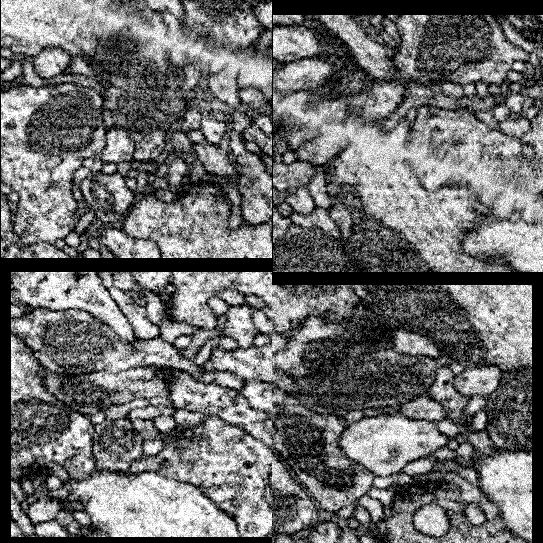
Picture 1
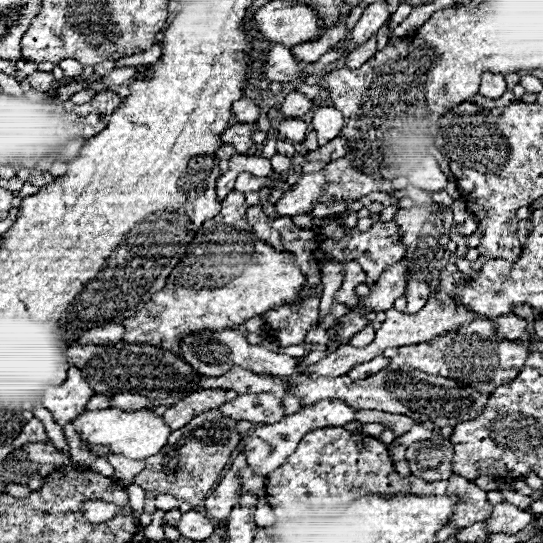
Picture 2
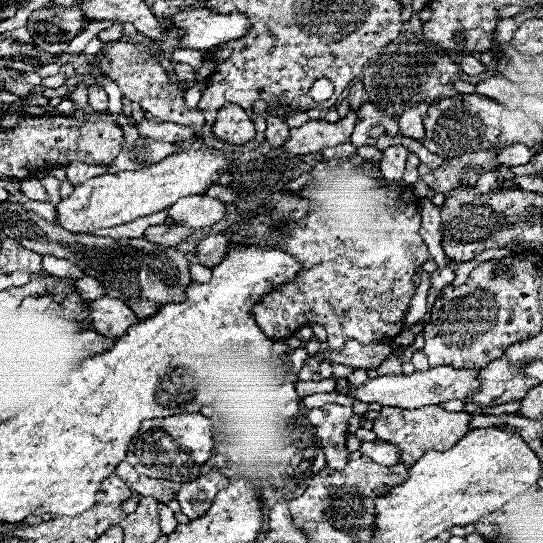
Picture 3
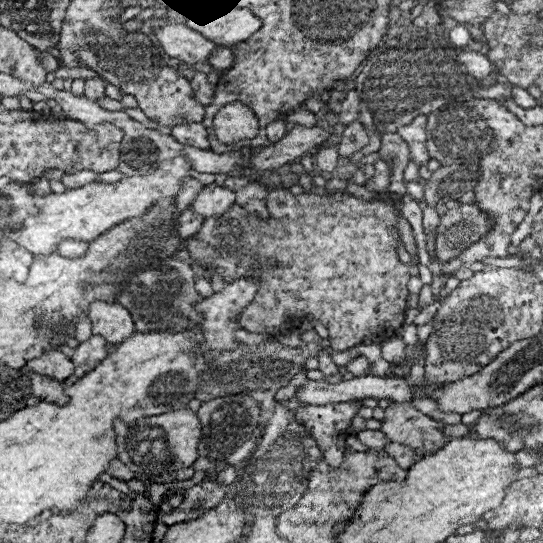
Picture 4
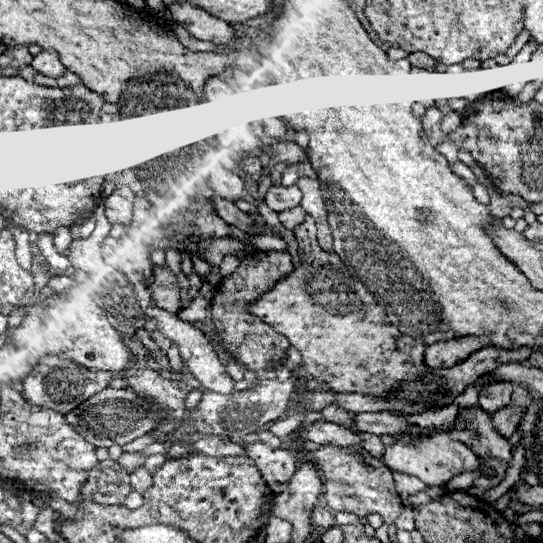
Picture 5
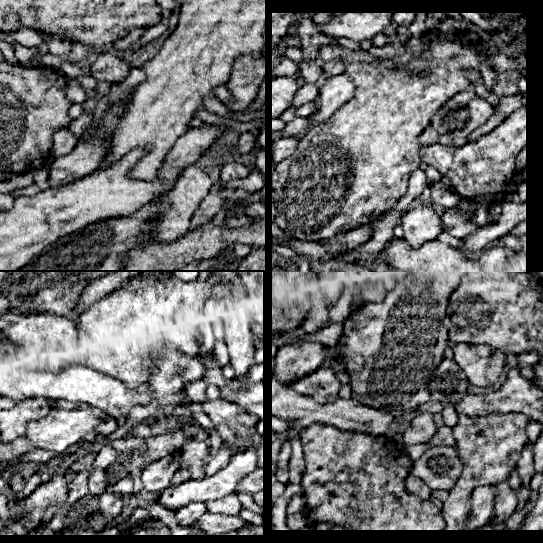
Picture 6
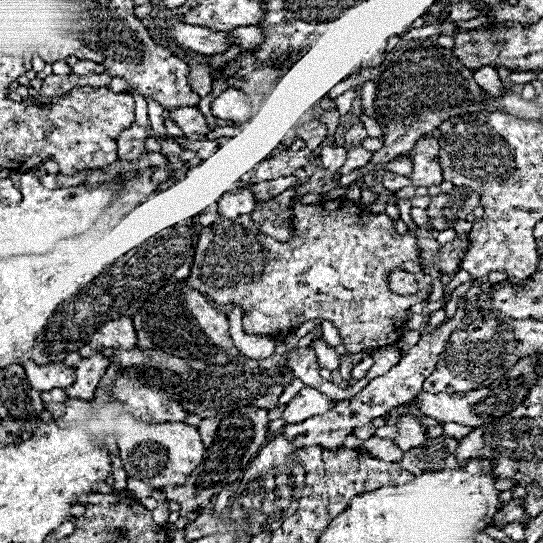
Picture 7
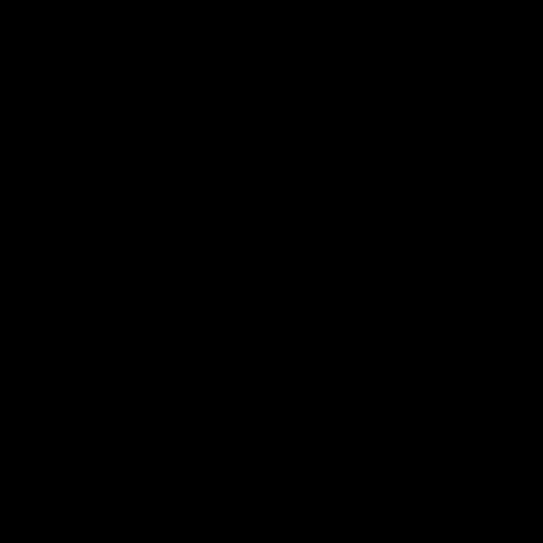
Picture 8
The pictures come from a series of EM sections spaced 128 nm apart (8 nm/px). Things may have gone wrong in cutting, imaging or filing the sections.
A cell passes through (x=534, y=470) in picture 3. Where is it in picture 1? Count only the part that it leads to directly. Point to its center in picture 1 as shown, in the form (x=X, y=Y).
(x=168, y=525)

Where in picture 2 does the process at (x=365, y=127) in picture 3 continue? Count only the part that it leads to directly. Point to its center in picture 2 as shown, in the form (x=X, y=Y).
(x=305, y=198)

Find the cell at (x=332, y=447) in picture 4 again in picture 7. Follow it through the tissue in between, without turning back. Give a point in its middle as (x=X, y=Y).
(x=404, y=381)

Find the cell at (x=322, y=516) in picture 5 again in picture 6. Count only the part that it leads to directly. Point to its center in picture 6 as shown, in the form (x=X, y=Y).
(x=189, y=515)

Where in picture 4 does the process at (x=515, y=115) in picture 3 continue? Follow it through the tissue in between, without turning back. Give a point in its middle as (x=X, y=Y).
(x=516, y=160)

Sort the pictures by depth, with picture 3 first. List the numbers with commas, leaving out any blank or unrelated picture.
3, 4, 7, 1, 2, 5, 6

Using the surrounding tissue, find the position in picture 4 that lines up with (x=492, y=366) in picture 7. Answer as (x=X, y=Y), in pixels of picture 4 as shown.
(x=484, y=355)

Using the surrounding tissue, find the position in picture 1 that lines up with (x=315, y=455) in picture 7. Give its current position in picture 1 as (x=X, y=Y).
(x=234, y=441)

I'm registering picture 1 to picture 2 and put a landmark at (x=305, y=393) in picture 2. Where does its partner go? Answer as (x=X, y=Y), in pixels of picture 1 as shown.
(x=240, y=384)

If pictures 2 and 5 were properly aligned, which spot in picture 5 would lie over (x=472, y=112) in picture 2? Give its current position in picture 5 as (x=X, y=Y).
(x=72, y=85)

